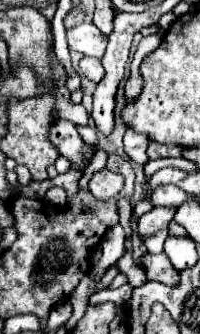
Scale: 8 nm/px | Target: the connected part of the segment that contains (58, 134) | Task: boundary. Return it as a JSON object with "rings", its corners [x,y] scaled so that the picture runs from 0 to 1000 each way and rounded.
{"rings":[[[285,359],[245,383],[245,419],[275,431],[295,461],[335,467],[365,497],[425,503],[455,485],[455,467],[475,461],[475,443],[425,431],[405,407],[375,389],[375,371],[335,359]]]}

